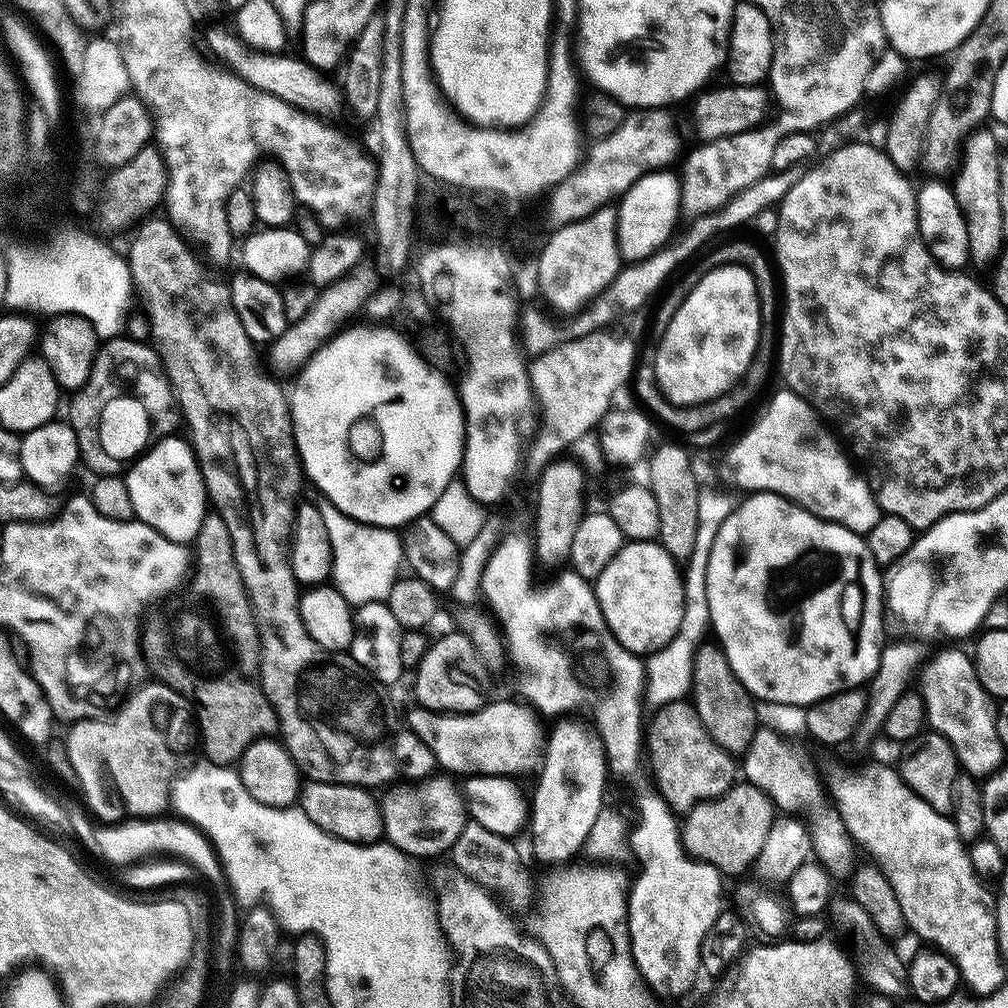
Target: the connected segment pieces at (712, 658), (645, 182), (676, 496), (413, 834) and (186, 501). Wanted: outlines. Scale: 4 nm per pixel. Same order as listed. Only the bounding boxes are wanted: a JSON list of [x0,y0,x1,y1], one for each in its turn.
[[690,642,758,754],[614,171,681,262],[648,444,699,562],[380,774,468,858],[126,435,208,545]]

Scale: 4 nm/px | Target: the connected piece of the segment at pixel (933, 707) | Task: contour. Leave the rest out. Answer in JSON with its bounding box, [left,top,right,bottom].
[924,649,1004,777]

